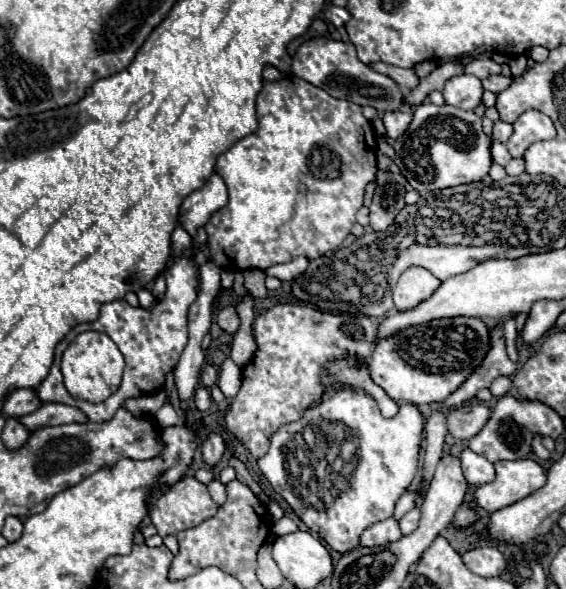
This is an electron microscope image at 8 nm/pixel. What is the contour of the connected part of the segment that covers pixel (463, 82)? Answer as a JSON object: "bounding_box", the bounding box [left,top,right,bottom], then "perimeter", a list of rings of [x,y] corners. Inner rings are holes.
{"bounding_box":[443,75,483,109],"perimeter":[[[459,75],[447,81],[443,89],[443,97],[447,105],[459,107],[459,109],[475,109],[483,97],[483,85],[477,77]]]}

